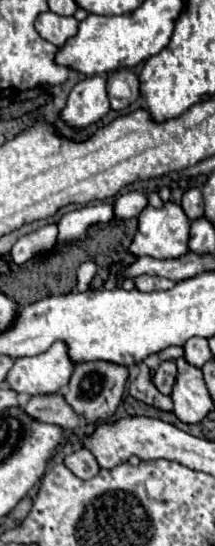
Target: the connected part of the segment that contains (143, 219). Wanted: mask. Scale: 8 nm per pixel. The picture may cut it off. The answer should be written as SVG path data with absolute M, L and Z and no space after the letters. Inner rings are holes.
M172 201L164 203L162 209L154 209L154 207L146 207L140 217L140 227L128 247L128 251L136 257L142 255L150 255L154 259L176 259L188 253L188 231L190 231L190 223L182 211L182 207L174 205Z

